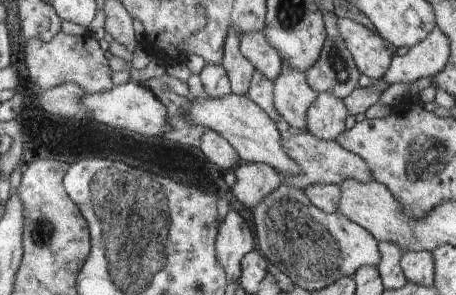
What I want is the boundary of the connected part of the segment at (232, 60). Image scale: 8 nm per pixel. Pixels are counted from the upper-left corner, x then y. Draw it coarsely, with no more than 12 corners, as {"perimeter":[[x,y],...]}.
{"perimeter":[[230,30],[221,64],[232,93],[248,93],[255,68],[244,58],[241,35]]}

